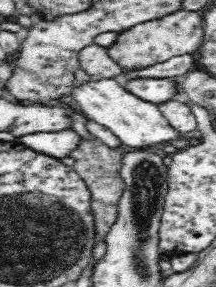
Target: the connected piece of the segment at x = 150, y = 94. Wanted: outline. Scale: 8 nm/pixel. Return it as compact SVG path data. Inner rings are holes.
M132 78L127 80L124 88L133 96L159 106L175 98L176 80L175 78Z

